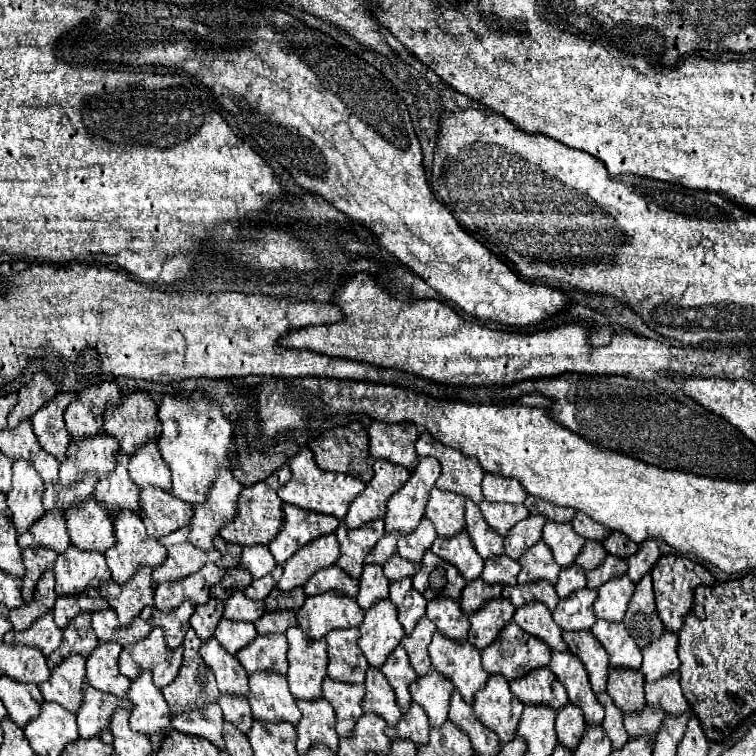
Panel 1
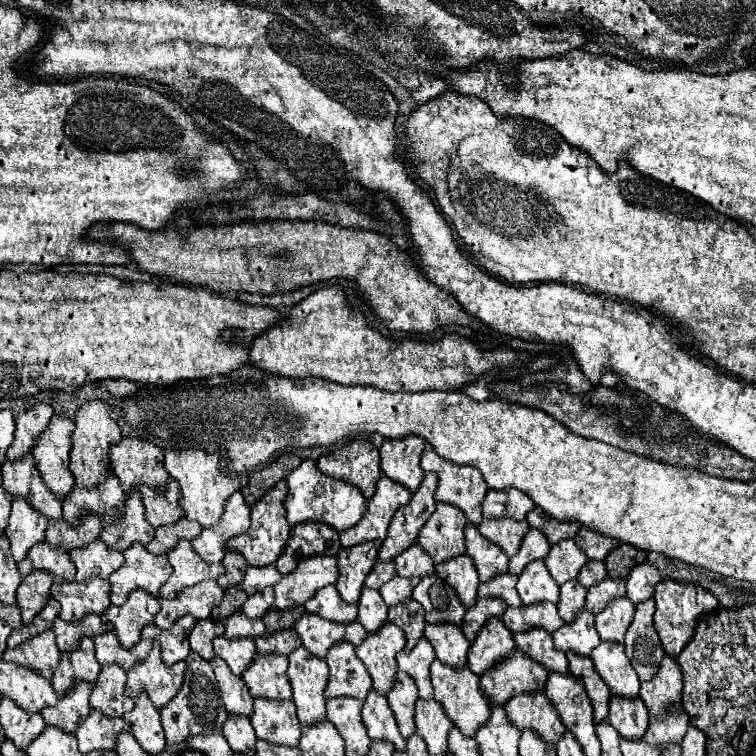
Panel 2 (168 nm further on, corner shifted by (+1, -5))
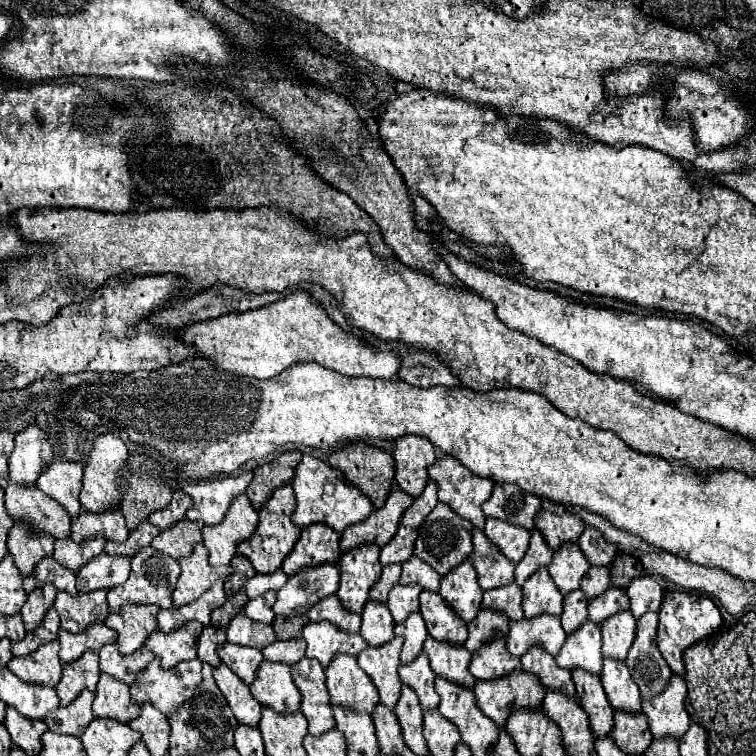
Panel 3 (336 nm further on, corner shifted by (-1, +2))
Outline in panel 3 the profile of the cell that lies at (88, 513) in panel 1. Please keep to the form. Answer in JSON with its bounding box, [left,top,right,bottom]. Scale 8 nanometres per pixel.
[77,553,129,593]

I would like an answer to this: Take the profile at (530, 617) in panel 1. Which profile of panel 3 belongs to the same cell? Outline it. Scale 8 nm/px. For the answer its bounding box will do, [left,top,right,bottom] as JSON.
[521,647,575,697]

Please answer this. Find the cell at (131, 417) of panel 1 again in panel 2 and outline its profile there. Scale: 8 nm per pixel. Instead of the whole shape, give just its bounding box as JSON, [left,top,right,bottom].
[109,436,169,490]

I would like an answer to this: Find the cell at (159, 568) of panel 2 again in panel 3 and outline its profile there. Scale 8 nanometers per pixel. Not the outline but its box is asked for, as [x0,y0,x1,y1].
[107,547,179,613]

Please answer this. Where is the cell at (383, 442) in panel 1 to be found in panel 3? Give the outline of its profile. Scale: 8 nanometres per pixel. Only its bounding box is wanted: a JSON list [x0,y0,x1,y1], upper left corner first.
[395,435,437,497]

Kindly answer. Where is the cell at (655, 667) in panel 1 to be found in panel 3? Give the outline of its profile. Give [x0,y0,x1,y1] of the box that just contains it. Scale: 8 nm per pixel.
[643,675,691,739]

